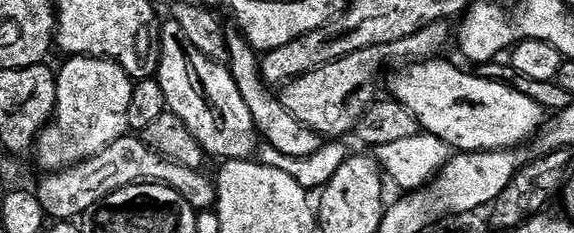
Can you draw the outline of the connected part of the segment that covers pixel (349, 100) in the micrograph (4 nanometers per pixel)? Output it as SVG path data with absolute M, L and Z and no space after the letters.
M445 21L430 23L421 27L414 35L406 39L386 43L383 46L368 47L362 51L344 55L335 62L317 66L316 69L292 78L281 87L280 97L284 108L300 120L312 132L322 135L323 139L341 139L353 131L355 124L362 119L362 115L374 105L378 90L378 73L382 66L389 62L394 64L409 64L423 60L434 60L446 45L451 45L452 30Z

